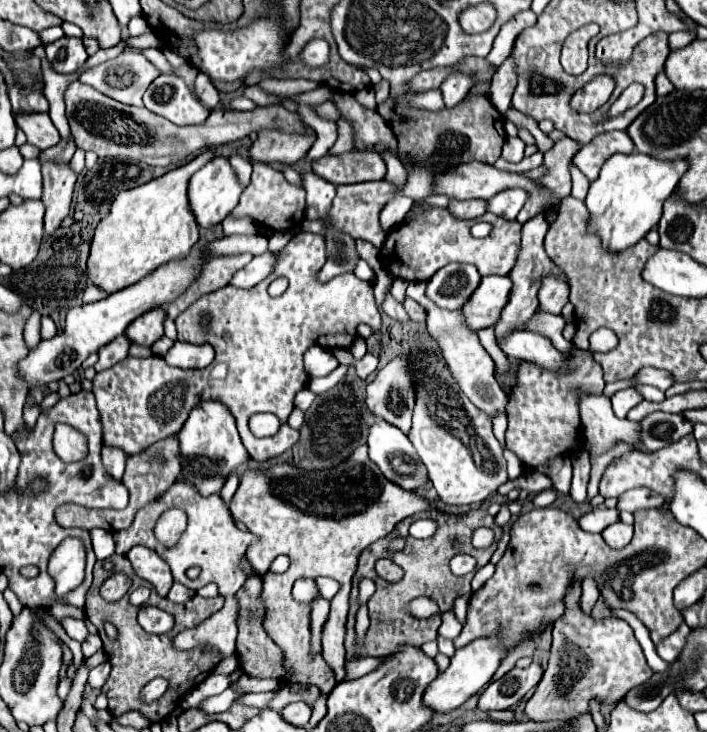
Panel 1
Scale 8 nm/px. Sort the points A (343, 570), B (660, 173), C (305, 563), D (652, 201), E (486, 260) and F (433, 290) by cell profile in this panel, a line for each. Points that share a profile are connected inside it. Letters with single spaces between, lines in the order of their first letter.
A C
B D
E
F

